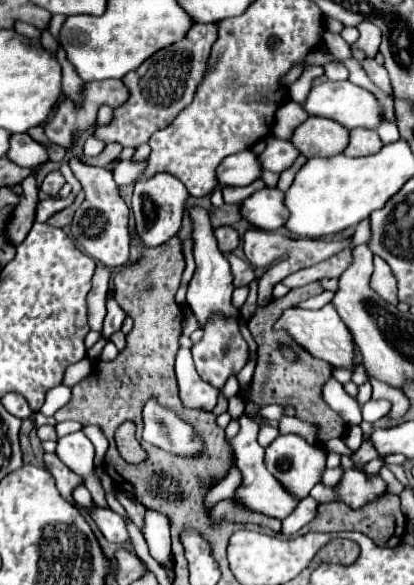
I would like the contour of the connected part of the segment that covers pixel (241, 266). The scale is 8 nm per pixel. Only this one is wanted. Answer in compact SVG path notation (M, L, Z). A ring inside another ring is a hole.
M225 252L225 258L227 258L229 264L231 264L231 274L233 274L233 284L235 284L235 286L245 286L245 284L253 282L255 274L253 274L251 264L247 264L245 260L237 258L233 252Z

